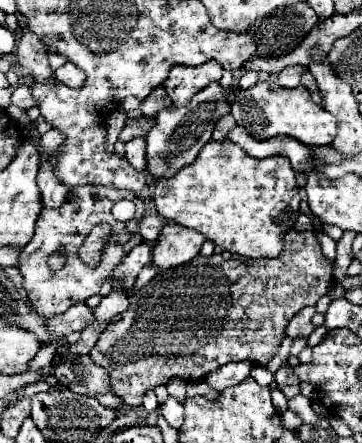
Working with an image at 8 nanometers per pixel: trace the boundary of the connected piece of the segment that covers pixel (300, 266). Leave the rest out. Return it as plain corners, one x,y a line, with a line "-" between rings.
287,231
283,237
283,251
279,253
279,257
275,259
223,259
219,253
215,253
213,257
201,257
197,255
193,261
189,261
187,265
179,265
179,269
169,269
167,273
157,273
147,287
143,287
137,293
127,293
129,297
129,309
123,311
119,317
115,317
115,321
111,321
111,325
107,325
107,329
103,331
103,335
99,337
99,341
95,343
95,347
91,349
89,357
93,363
97,363
99,367
107,369
109,379
111,379
111,391
123,399
127,405
131,407
141,407
141,401
145,397
145,393
149,389
155,389
157,385
165,385
167,379
171,377
179,377
183,381
201,381
207,373
213,373
215,369
219,369
221,365
229,363
229,361
251,361
255,365
265,367
273,355
277,353
281,341
285,339
285,329
289,325
289,321
293,319
295,313
299,313
303,307
307,305
315,305
323,295
327,295
329,287
333,285
333,263
321,253
319,243
315,241
313,231

